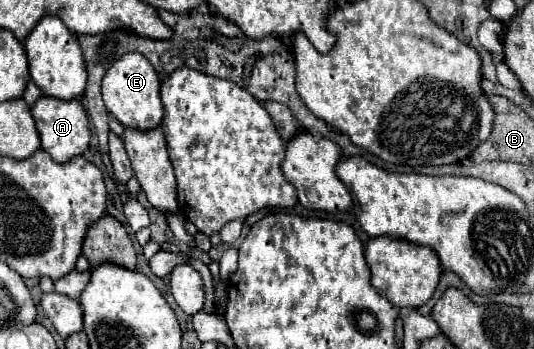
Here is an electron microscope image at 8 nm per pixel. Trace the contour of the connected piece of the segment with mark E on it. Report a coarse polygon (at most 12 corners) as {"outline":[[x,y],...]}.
{"outline":[[127,53],[103,77],[107,111],[133,129],[163,119],[159,75]]}

